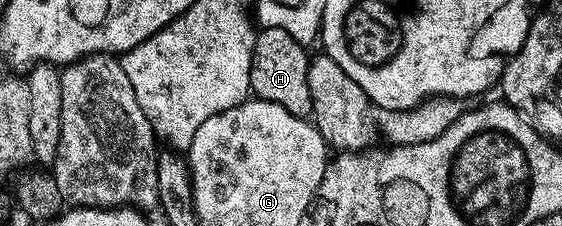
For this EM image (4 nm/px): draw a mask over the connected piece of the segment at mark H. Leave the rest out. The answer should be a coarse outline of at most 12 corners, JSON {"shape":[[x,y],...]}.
{"shape":[[285,30],[256,35],[251,90],[311,116],[309,52]]}

